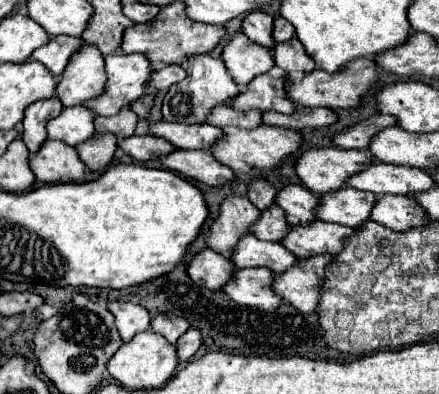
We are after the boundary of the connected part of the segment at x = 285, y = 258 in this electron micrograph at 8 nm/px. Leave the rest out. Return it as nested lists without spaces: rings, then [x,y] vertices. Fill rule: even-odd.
[[[245,236],[245,240],[241,240],[241,244],[233,250],[231,260],[237,264],[237,268],[249,268],[249,266],[265,266],[269,270],[277,272],[285,272],[289,268],[293,268],[299,258],[293,256],[283,244],[269,244],[269,242],[261,242],[255,236]]]

